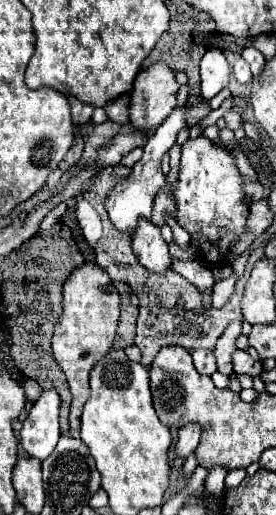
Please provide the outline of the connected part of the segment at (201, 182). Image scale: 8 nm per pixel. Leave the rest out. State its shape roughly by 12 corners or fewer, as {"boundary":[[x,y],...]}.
{"boundary":[[182,144],[176,222],[202,260],[226,260],[250,214],[234,158]]}

